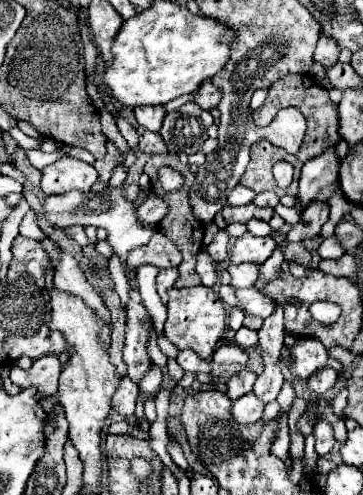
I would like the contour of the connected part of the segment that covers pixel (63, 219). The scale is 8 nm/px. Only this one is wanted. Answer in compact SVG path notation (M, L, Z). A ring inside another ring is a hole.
M108 187L100 193L82 193L82 191L70 191L64 195L50 195L44 203L44 215L42 219L46 219L48 223L56 225L56 227L68 227L68 225L94 225L94 227L104 227L108 231L108 243L112 245L112 249L120 255L124 271L128 280L133 279L133 274L128 271L125 261L126 253L134 247L138 247L140 243L147 244L150 237L156 231L156 225L144 225L140 223L138 215L138 205L128 201L124 197L124 189L118 187ZM68 203L68 207L64 207Z

